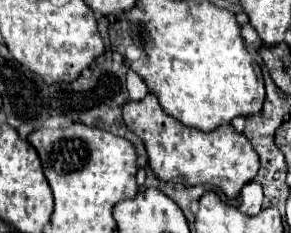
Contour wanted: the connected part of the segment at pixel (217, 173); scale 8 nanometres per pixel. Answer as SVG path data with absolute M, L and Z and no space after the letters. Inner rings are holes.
M148 94L144 100L128 100L124 104L124 124L140 136L148 152L148 164L152 172L164 182L180 182L186 186L212 184L218 186L226 198L236 198L244 184L254 180L260 162L248 138L232 128L232 124L222 124L212 132L202 132L180 124L176 118L168 116L158 98Z

